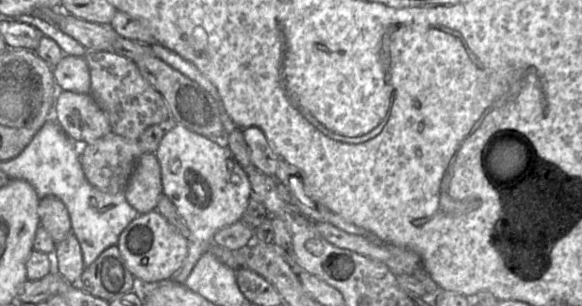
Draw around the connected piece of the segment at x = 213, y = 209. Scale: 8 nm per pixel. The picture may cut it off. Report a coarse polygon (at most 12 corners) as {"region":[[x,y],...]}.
{"region":[[171,121],[155,155],[191,234],[185,283],[252,195],[227,145]]}

